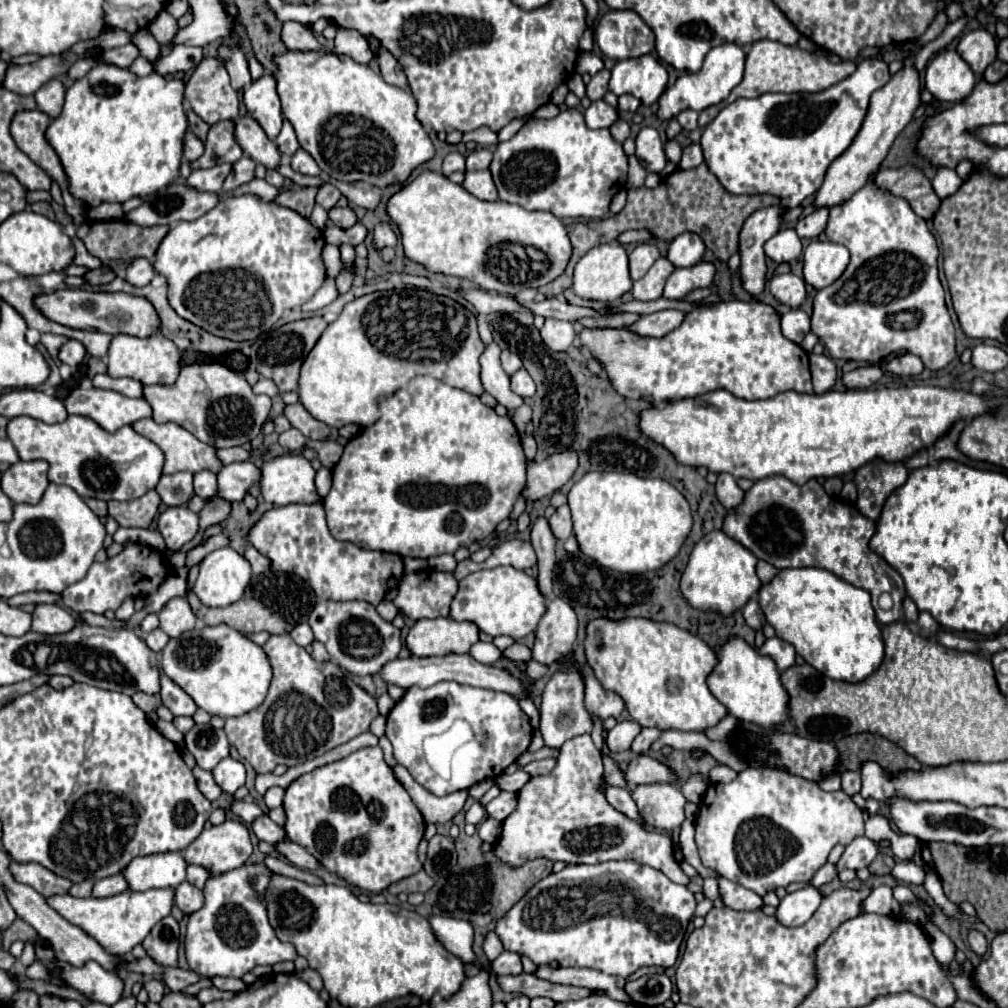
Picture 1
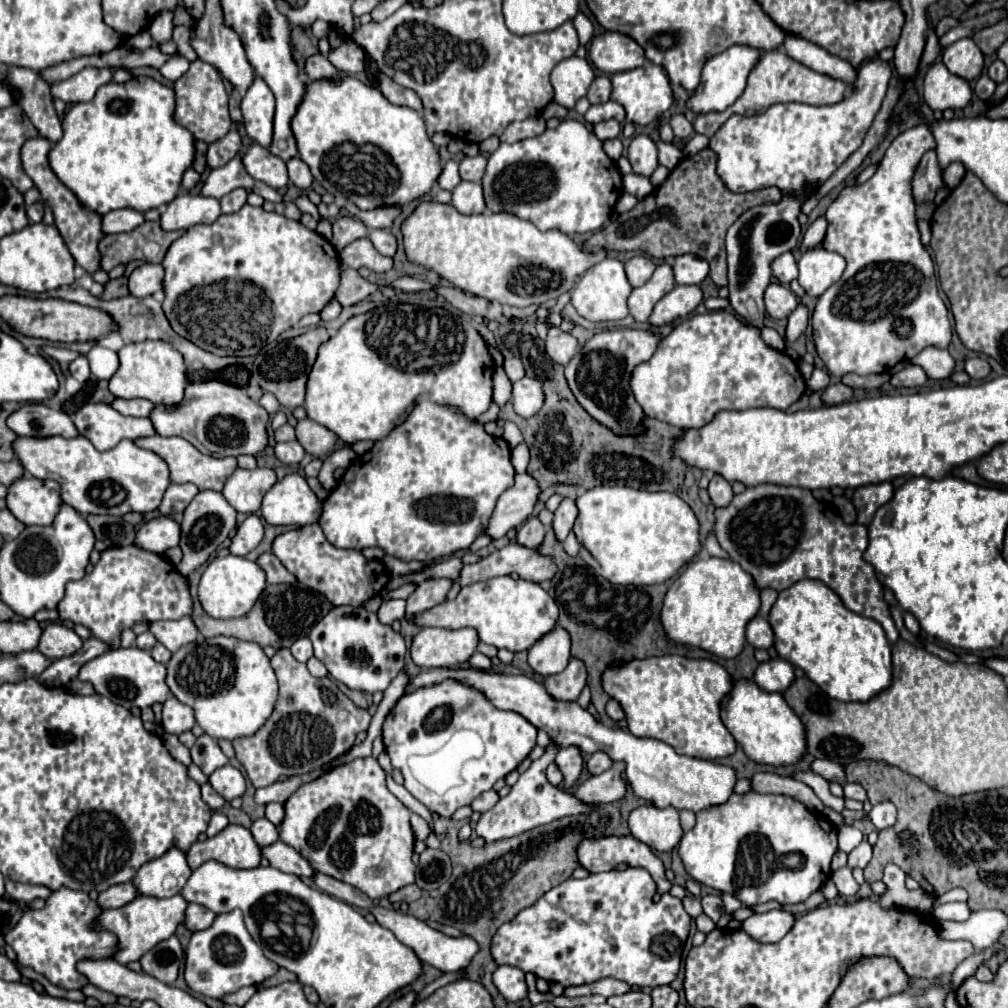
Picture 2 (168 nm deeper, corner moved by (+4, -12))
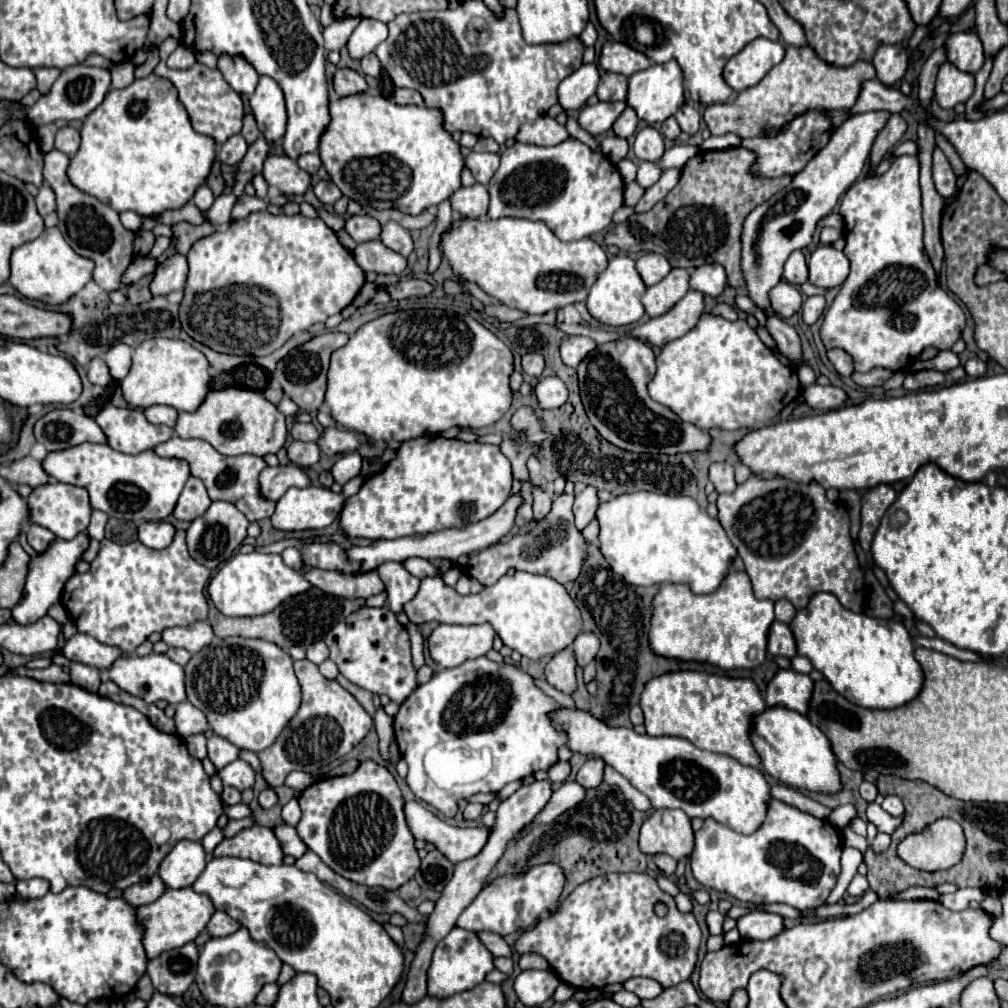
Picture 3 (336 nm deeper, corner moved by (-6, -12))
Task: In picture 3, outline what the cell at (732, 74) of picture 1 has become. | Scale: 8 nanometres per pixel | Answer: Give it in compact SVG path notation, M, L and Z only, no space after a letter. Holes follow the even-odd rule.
M756 38L726 62L724 80L734 92L742 92L756 86L782 58L784 46L780 42Z

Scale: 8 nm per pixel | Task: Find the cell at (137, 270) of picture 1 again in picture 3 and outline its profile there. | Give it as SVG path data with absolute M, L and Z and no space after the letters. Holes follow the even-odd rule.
M174 254L166 258L162 264L156 266L154 278L150 282L152 296L166 296L168 292L182 290L186 284L186 272L188 272L186 256Z

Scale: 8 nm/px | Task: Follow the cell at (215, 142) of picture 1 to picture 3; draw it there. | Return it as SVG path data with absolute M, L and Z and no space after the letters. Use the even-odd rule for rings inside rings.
M234 134L232 138L228 138L228 140L222 144L222 150L220 150L218 158L220 158L224 164L234 166L234 164L238 164L238 162L244 158L246 150L248 150L248 142L244 140L244 136L242 136L242 134Z

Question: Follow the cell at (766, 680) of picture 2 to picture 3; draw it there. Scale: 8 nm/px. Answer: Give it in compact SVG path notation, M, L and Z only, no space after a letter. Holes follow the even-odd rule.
M778 670L776 676L768 682L766 704L768 706L786 706L800 714L808 712L808 700L812 696L812 678L794 670Z

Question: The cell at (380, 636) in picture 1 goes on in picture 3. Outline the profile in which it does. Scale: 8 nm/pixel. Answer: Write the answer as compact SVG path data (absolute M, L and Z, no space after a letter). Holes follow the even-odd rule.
M364 606L358 612L352 612L326 634L326 646L330 648L330 660L338 666L340 674L372 694L386 694L394 702L402 704L416 688L416 670L410 658L410 636L386 606Z

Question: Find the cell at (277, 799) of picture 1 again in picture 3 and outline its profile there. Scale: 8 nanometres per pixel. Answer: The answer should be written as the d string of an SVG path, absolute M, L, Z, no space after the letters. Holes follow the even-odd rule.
M292 798L284 808L282 808L282 820L290 826L296 826L300 822L300 806L298 806L298 800Z

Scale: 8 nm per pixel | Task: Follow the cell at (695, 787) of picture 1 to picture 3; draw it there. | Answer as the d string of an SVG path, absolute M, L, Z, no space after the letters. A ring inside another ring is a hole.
M556 708L548 716L558 730L566 732L566 746L572 752L602 758L608 766L628 778L634 788L648 796L654 808L680 808L690 818L714 818L742 834L752 834L764 820L770 784L758 768L744 766L730 756L704 752L686 738L654 738L638 734L632 728L612 728L580 708Z

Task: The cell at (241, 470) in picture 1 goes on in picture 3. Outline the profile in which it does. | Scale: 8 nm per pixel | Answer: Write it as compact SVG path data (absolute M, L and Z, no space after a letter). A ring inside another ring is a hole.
M288 464L288 466L276 466L276 468L270 468L266 466L262 472L260 472L260 492L262 492L262 498L266 500L272 500L272 502L278 502L280 496L292 488L292 486L308 486L310 480L308 476L302 472L300 466L294 466L294 464Z

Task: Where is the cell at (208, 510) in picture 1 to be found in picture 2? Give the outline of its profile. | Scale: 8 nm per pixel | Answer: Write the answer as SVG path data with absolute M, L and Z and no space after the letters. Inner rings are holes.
M198 492L196 498L190 502L190 506L184 510L184 520L180 524L180 550L182 560L176 566L180 574L188 576L196 568L208 562L208 558L218 550L218 546L230 536L230 532L236 528L236 510L226 502L226 498L220 492Z

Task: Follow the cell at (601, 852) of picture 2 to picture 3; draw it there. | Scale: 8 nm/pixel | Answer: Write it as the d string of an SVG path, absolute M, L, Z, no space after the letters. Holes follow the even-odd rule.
M654 854L652 860L656 862L656 866L658 866L658 870L662 874L666 874L666 876L672 876L674 874L674 870L676 870L676 860L674 858L670 858L666 854Z

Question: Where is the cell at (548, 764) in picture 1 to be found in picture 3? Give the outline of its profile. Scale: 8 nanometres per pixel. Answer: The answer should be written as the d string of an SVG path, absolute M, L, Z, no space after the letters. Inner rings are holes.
M558 762L558 764L554 764L554 766L548 770L548 776L550 776L550 780L552 780L556 786L560 786L562 782L566 782L568 774L570 774L570 764L568 764L568 762Z

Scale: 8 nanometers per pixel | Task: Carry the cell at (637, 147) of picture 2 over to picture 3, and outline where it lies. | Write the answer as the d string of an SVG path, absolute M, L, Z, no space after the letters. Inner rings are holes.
M646 126L644 130L638 132L636 142L634 142L634 154L636 154L640 160L658 162L658 160L662 160L664 152L666 152L664 136L662 136L658 130L654 130L652 126Z

